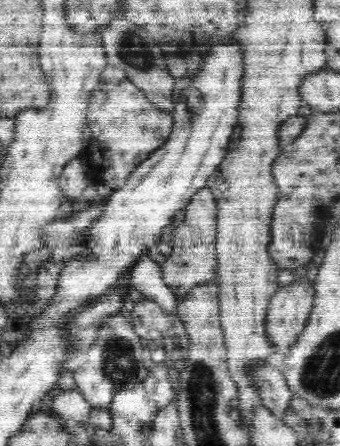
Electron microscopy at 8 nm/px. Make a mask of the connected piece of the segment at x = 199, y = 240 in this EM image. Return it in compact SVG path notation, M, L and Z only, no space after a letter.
M206 187L197 192L193 200L185 208L186 214L183 223L174 230L169 230L170 243L173 251L170 258L161 264L161 276L172 295L179 303L189 299L190 291L203 281L217 279L217 202Z

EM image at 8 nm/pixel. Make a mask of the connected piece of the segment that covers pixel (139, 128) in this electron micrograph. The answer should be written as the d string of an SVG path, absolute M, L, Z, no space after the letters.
M100 80L91 91L87 108L87 126L92 131L94 144L87 155L96 172L96 180L112 189L120 188L130 177L132 170L150 157L152 152L161 148L171 132L173 118L154 106L145 98L143 92L128 80L106 82Z

